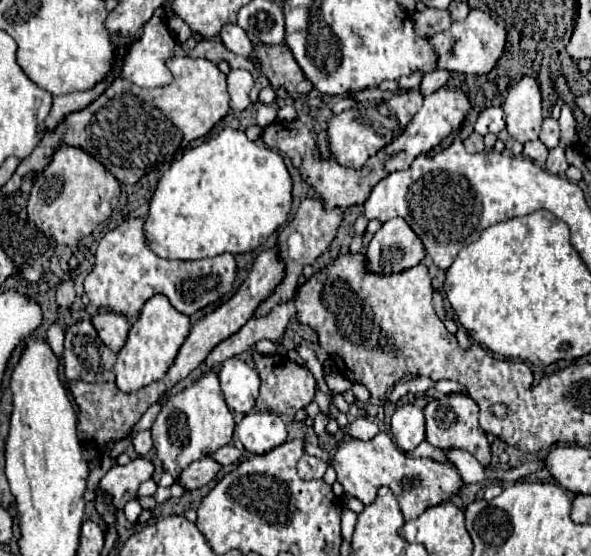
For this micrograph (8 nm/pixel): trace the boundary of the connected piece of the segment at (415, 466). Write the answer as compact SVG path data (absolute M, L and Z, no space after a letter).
M379 432L373 440L367 442L343 440L337 446L329 464L337 472L337 482L341 482L345 494L359 498L365 506L373 502L379 486L391 488L399 500L405 520L421 516L429 506L437 506L437 502L449 500L463 488L463 480L455 466L439 464L429 458L409 458L403 450L393 446L393 440L383 432Z

